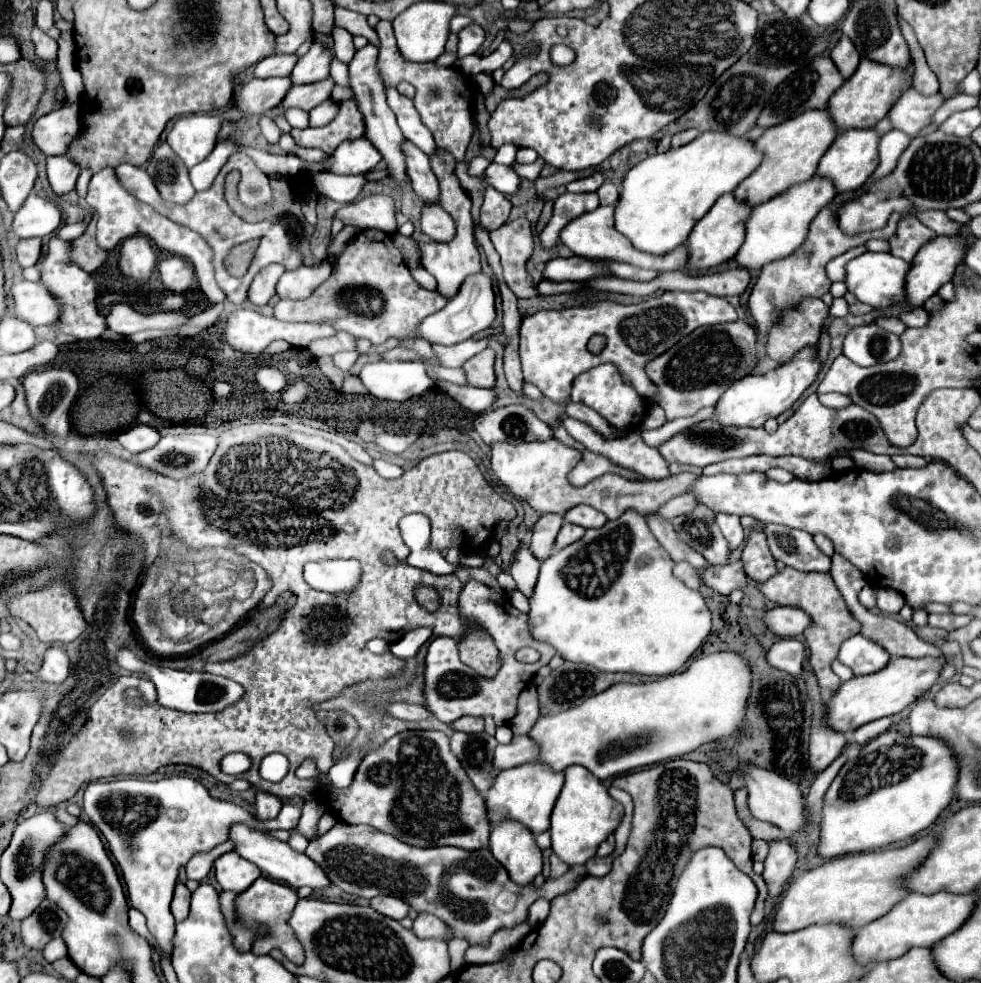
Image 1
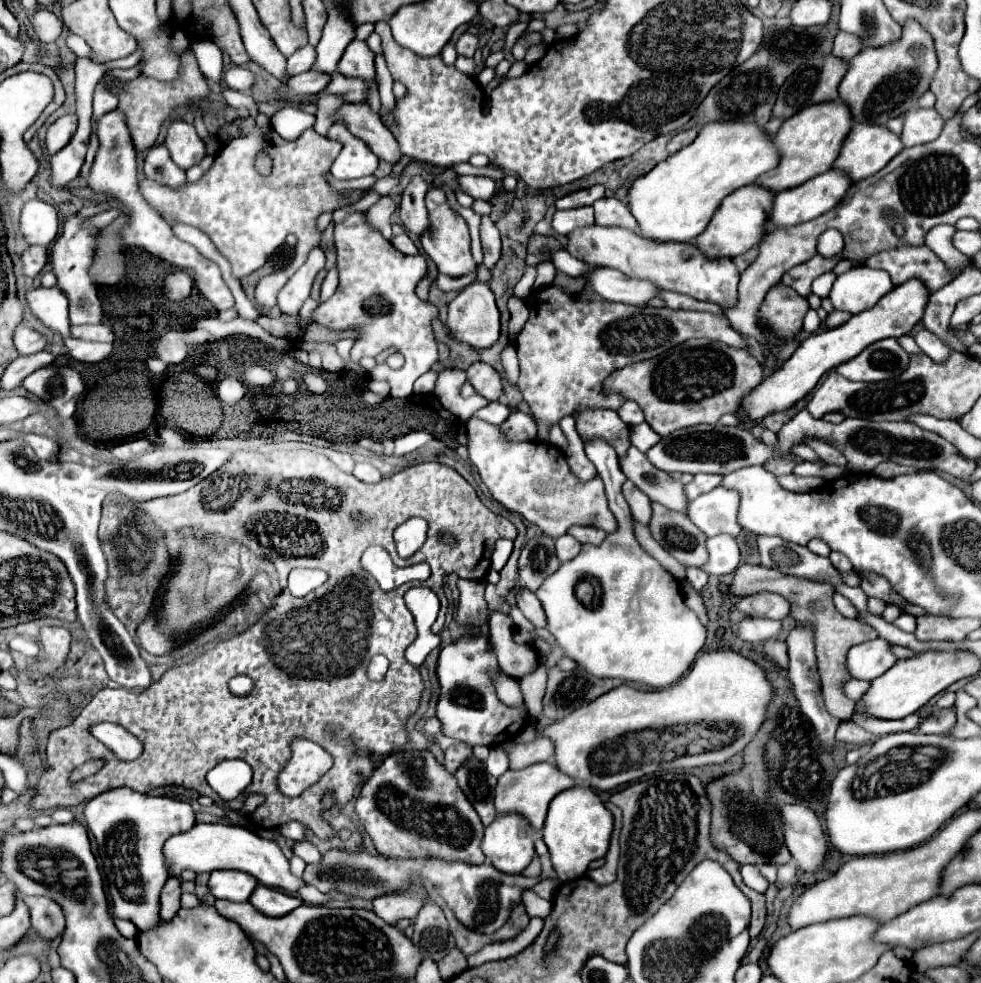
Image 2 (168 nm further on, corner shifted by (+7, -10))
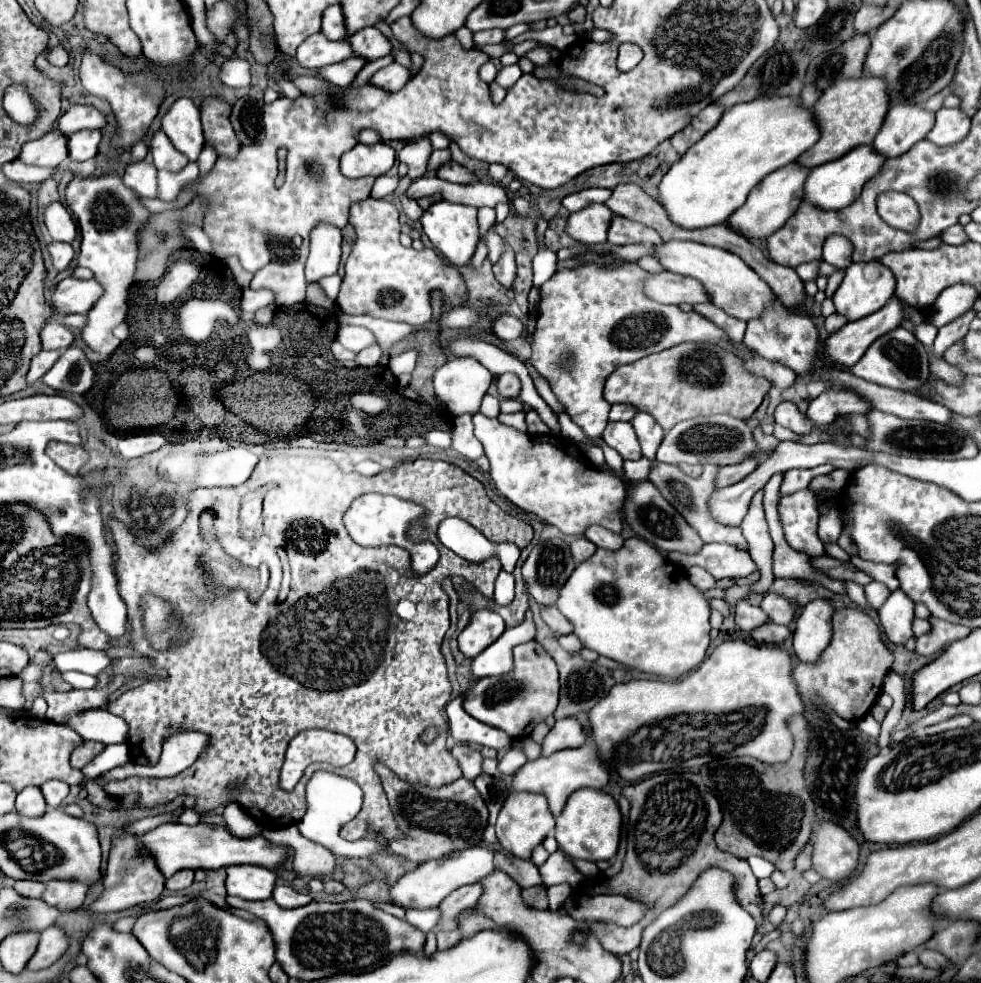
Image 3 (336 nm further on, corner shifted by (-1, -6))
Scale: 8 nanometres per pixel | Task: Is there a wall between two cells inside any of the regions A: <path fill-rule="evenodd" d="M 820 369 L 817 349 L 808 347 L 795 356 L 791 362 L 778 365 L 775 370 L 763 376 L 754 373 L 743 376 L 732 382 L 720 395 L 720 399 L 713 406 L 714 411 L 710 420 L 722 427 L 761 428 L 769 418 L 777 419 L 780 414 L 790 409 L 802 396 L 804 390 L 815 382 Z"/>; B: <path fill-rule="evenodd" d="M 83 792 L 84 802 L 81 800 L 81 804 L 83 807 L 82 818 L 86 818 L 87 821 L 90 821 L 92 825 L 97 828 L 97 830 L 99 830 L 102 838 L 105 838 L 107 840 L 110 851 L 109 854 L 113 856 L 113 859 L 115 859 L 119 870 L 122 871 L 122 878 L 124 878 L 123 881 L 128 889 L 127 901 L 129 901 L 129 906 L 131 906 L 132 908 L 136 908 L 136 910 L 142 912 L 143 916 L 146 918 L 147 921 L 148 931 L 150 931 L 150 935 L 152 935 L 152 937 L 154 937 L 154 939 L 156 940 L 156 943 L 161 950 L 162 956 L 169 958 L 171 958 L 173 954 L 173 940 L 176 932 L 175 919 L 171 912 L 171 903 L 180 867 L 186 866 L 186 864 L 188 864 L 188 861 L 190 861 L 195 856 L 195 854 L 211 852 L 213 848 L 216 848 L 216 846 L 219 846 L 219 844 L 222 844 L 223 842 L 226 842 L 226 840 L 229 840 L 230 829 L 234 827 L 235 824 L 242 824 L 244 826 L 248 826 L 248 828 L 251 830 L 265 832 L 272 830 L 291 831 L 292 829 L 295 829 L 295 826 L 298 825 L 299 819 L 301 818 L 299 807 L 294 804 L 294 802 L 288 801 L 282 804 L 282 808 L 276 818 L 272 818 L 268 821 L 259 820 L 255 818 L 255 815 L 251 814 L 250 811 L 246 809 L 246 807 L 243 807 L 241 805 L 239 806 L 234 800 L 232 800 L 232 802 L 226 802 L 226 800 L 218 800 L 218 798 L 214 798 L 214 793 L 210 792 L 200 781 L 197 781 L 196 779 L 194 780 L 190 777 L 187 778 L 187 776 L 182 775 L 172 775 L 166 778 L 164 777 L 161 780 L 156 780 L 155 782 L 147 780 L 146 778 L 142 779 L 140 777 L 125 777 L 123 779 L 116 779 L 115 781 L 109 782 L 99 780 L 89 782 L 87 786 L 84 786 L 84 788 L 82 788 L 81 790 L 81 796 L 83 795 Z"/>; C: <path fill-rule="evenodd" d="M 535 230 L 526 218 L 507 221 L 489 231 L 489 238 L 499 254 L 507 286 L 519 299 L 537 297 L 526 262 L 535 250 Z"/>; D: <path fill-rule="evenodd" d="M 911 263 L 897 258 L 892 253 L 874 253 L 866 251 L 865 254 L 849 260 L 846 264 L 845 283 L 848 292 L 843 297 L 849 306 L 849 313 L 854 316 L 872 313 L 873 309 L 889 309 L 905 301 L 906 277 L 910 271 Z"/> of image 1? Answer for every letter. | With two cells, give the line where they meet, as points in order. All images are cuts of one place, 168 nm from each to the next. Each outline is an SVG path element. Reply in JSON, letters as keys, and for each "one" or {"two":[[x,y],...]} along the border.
{"A":"one","B":"one","C":"one","D":{"two":[[849,291],[863,303],[867,303],[873,308]]}}

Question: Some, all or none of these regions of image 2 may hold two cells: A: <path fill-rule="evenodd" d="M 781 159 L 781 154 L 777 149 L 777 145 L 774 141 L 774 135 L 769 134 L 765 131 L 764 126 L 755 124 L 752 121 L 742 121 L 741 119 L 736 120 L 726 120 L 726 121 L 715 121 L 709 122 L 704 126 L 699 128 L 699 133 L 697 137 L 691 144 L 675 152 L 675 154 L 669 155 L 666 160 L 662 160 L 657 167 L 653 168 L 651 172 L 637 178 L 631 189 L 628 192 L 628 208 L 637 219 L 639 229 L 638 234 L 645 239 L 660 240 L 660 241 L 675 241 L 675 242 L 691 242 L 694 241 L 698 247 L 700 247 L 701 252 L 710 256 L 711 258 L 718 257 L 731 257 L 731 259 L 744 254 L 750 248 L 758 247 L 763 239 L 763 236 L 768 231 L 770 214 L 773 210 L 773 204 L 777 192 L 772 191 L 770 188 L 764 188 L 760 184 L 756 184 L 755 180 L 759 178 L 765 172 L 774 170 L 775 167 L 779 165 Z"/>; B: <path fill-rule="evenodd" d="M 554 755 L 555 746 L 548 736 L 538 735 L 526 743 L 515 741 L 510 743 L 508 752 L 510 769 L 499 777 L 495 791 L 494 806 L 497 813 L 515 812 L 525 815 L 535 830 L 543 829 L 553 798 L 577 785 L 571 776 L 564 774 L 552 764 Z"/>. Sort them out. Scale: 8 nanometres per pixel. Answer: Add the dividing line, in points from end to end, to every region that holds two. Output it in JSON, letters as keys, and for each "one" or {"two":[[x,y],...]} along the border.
{"A":{"two":[[754,183],[743,185],[731,192],[721,202],[704,229],[694,239],[695,241]]},"B":{"two":[[551,761],[537,761],[519,769],[510,769]]}}

